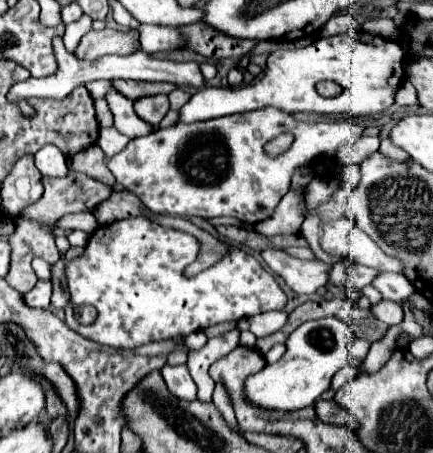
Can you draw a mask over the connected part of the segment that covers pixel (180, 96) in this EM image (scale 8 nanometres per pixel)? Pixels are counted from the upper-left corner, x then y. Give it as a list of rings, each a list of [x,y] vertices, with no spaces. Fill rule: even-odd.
[[[182,88],[175,89],[169,94],[170,109],[179,110],[189,100],[190,96],[191,95]]]

